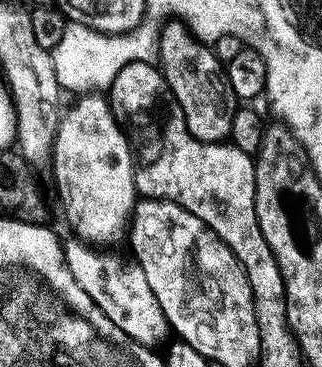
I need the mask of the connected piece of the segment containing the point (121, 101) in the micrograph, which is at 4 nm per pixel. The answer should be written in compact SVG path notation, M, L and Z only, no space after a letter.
M134 60L128 66L124 66L124 70L116 74L113 84L108 89L108 99L115 117L126 116L124 131L130 141L132 159L136 165L135 189L143 197L152 200L170 200L190 211L196 218L200 218L234 252L247 274L251 288L284 288L284 282L278 284L278 277L282 275L280 266L277 265L268 242L264 240L256 218L255 161L251 154L249 156L242 148L233 148L230 142L205 144L203 140L197 140L184 122L184 110L180 102L176 102L166 77L153 63Z

